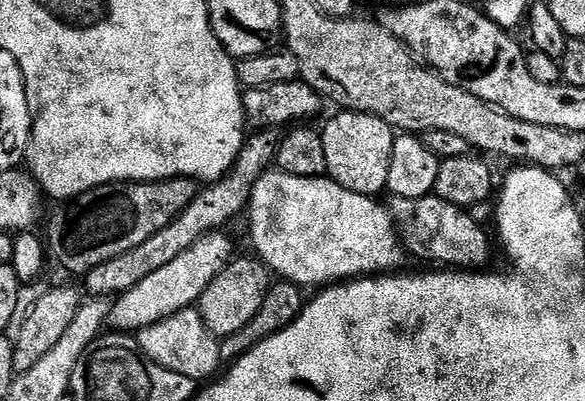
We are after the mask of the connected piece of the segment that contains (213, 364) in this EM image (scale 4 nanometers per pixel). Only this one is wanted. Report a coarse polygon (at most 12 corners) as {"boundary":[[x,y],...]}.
{"boundary":[[194,307],[142,328],[156,365],[210,381],[223,366],[219,336]]}

